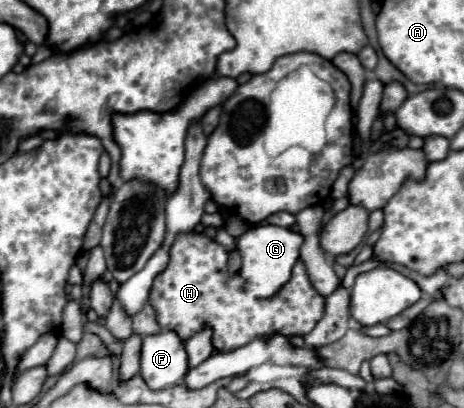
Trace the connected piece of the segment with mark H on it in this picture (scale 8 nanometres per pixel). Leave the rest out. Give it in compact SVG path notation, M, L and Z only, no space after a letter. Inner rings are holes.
M203 232L179 234L169 250L167 268L153 280L149 304L155 308L155 318L161 330L173 330L181 340L209 328L213 332L213 348L237 350L253 338L265 334L285 334L285 338L305 336L325 314L325 298L313 288L303 260L293 266L293 278L273 298L253 298L245 290L245 280L239 272L229 274L229 252L217 240Z

